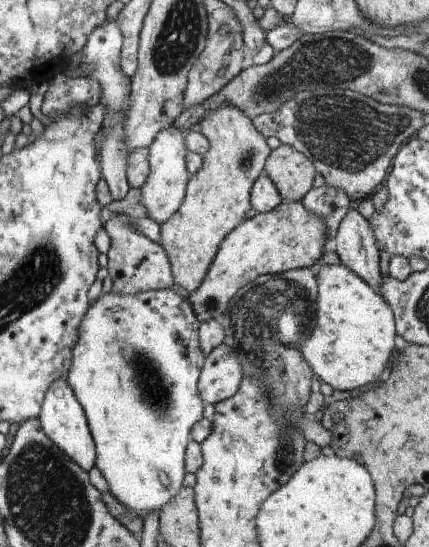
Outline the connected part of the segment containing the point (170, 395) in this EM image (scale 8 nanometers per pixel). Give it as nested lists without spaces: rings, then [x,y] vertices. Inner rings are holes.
[[[161,288],[161,290],[149,290],[147,292],[137,292],[137,294],[115,294],[115,292],[102,292],[102,295],[93,302],[93,312],[89,312],[89,320],[85,320],[85,328],[80,328],[81,344],[77,344],[77,356],[73,356],[73,372],[69,371],[68,383],[76,393],[77,400],[84,407],[87,414],[88,426],[96,442],[96,467],[105,476],[109,491],[127,510],[133,510],[141,519],[153,510],[160,510],[173,499],[173,496],[181,490],[183,486],[183,476],[185,476],[185,448],[192,441],[191,428],[203,418],[203,408],[206,404],[201,398],[200,388],[197,388],[199,378],[199,364],[205,364],[203,360],[207,357],[199,348],[199,328],[198,316],[193,314],[192,304],[189,299],[181,296],[171,288]]]

